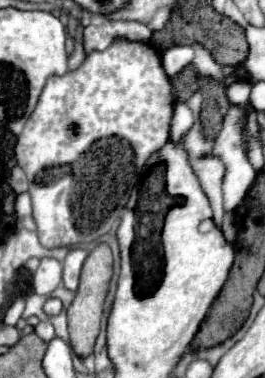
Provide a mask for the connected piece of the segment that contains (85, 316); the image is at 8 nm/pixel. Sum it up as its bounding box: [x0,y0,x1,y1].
[67,243,113,357]

